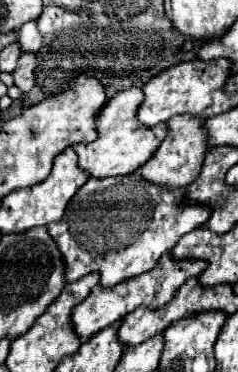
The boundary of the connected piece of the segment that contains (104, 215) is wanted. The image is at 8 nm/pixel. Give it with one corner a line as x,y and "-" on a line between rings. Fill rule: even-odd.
131,173
125,177
107,177
107,179
89,177
89,181
69,201
65,217
57,223
47,225
49,235
53,237
53,241
57,243
63,255
65,281
73,283
87,273
99,273
101,277
99,285
105,289
111,289
129,277
137,277
153,269
159,257
171,251
181,235
201,227
201,221
205,221
205,209
181,209
181,205
177,205
177,201
181,201
183,191
185,189
171,191
165,187
157,187
145,181
137,173

